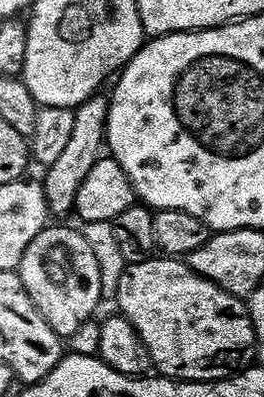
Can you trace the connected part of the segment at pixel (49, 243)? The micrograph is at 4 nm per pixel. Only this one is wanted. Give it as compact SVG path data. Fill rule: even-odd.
M48 227L32 239L16 272L38 310L46 316L46 322L59 337L70 339L91 320L90 316L104 300L102 276L100 263L96 263L96 255L92 255L85 232L54 228Z

